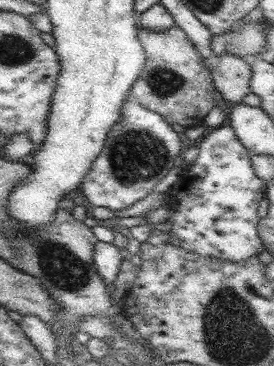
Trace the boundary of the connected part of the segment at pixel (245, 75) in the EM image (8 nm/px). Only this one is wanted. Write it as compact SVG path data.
M224 51L220 57L214 59L211 74L215 91L219 91L222 97L226 99L227 106L242 104L242 99L251 92L251 64L249 64L245 59L240 59L238 55L226 53L226 51Z

